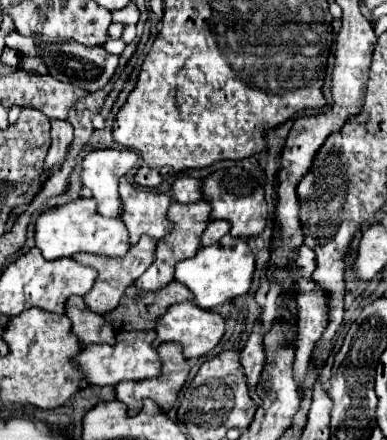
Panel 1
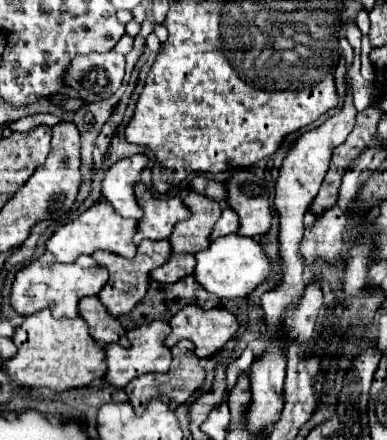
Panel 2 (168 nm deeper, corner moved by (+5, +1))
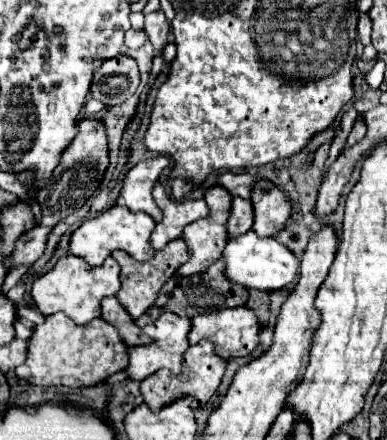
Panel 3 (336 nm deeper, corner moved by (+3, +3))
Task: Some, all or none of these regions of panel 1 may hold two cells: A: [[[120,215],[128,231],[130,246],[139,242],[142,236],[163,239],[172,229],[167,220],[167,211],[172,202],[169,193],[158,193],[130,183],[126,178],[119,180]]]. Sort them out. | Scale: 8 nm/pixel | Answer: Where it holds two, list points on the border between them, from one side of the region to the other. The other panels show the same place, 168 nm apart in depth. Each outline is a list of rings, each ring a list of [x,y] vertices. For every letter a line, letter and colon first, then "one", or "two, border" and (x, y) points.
A: one

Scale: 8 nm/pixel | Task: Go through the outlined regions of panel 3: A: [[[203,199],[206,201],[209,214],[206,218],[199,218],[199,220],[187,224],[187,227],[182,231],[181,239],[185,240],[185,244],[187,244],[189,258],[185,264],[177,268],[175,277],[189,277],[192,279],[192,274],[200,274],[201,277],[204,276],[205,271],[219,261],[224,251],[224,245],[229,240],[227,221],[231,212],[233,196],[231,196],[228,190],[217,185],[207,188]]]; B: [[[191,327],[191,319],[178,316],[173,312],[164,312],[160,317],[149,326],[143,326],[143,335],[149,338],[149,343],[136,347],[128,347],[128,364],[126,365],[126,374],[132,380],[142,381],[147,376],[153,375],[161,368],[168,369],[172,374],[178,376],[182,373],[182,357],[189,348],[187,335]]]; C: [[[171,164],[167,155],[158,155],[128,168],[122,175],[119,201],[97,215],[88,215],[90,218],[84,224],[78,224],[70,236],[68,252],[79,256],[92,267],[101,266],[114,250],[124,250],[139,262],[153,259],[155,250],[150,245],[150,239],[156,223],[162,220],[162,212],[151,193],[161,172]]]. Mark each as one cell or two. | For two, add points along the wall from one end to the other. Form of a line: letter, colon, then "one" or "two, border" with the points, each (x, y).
A: one
B: one
C: two, border (118, 202), (124, 204), (132, 211), (144, 211), (157, 222)

